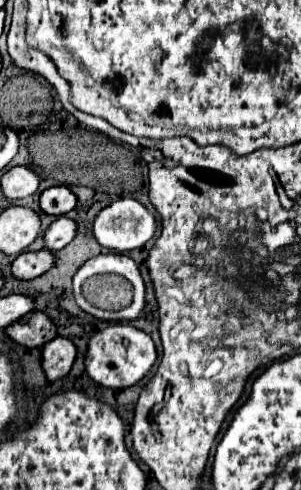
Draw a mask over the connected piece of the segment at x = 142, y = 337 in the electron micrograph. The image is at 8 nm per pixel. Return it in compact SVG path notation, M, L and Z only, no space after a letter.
M114 324L92 336L88 344L88 354L86 354L86 372L100 386L106 386L112 390L124 390L138 384L150 372L156 358L158 358L158 352L150 334L130 324L128 326Z

